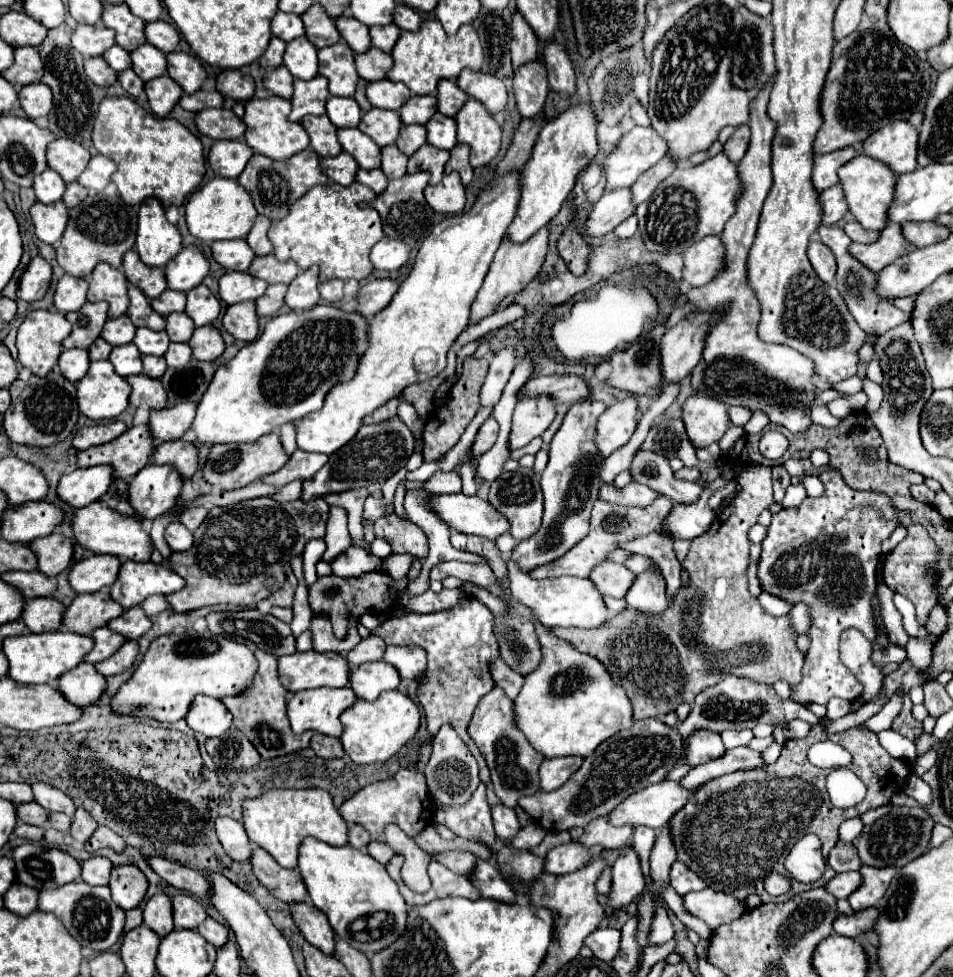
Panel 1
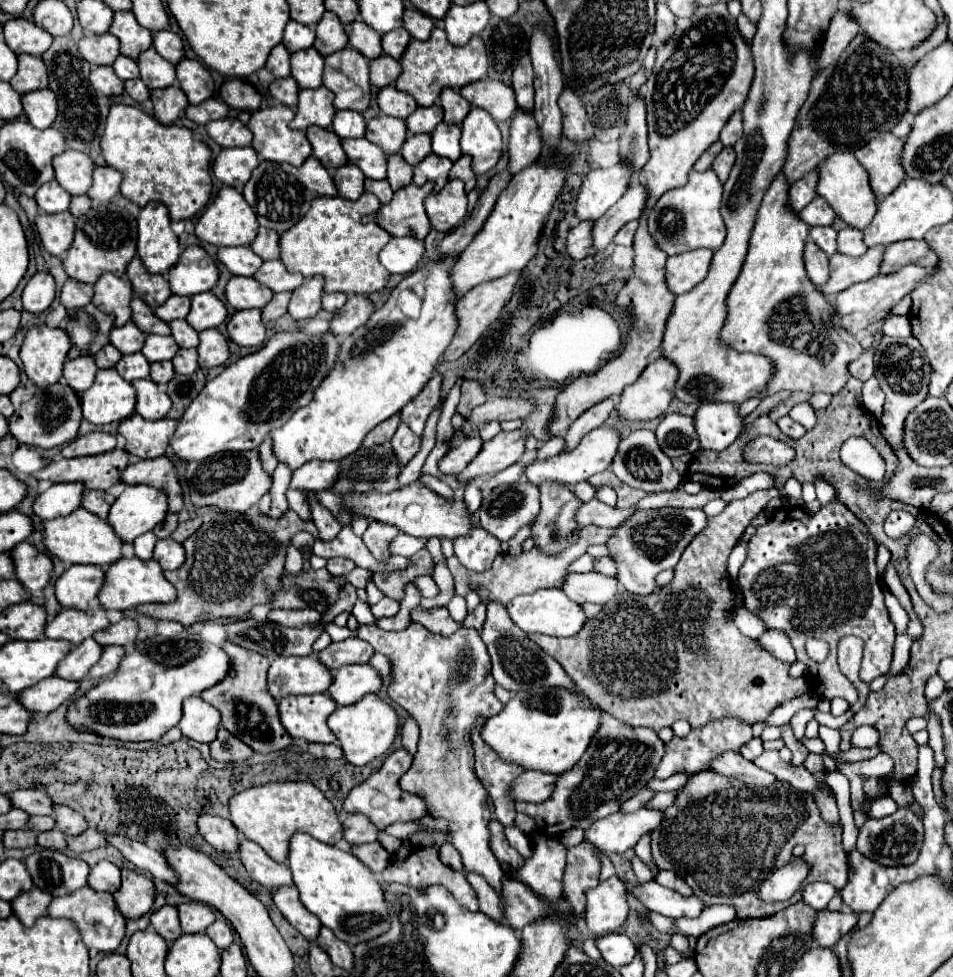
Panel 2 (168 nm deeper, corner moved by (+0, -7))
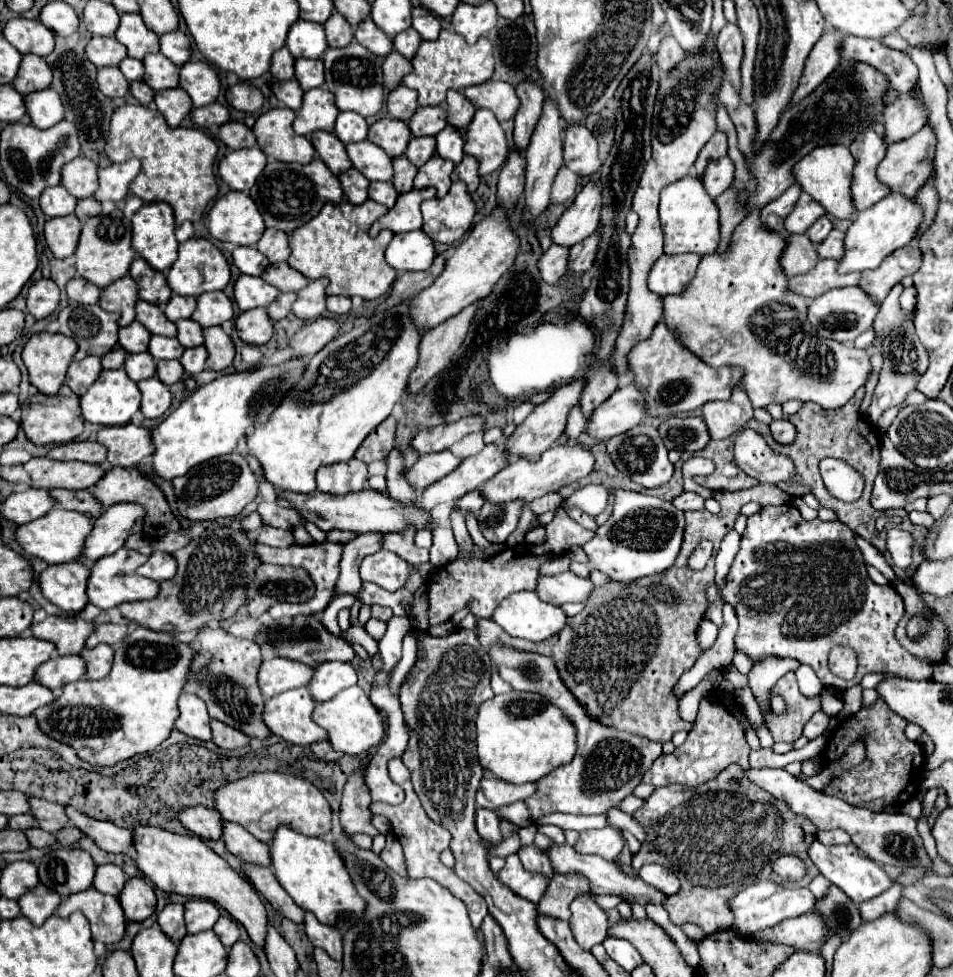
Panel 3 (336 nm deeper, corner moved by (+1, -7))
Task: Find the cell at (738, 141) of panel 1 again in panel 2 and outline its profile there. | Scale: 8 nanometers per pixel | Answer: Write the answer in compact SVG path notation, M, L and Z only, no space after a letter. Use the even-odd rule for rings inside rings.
M724 148L716 158L714 158L714 164L712 164L712 170L718 174L720 182L726 182L728 180L728 174L734 166L734 160L736 160L736 152L734 148Z

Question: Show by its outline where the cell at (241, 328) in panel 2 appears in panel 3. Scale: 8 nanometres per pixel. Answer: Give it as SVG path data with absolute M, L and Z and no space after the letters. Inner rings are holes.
M253 308L247 312L241 312L235 322L237 334L245 344L267 344L273 336L273 322L267 316L265 308Z

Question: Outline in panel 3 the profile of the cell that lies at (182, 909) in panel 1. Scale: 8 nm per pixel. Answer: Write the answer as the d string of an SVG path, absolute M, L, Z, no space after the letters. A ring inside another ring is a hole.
M189 900L185 904L185 924L189 934L211 930L219 918L219 908L211 900Z

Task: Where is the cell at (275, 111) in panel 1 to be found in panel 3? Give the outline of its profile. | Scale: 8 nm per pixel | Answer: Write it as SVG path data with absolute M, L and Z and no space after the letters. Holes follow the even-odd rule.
M273 108L261 114L253 126L257 146L269 158L281 162L309 164L315 156L315 148L307 136L299 136L293 132L293 118L295 112L289 108Z

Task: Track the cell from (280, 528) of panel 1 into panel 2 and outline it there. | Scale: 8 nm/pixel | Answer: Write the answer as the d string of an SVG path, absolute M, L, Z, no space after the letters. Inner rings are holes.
M288 510L284 518L272 520L266 518L264 514L258 518L250 516L240 516L236 512L226 512L216 516L214 520L202 524L182 546L186 550L186 562L174 570L174 572L164 572L166 580L174 584L178 596L174 602L160 602L160 604L140 604L136 610L144 616L150 616L154 620L174 620L180 622L184 628L204 622L210 618L242 618L246 616L252 606L256 604L268 604L274 592L280 590L280 574L284 568L284 558L286 558L286 546L292 540L292 536L300 530L308 530L316 534L314 522L304 522L296 512Z

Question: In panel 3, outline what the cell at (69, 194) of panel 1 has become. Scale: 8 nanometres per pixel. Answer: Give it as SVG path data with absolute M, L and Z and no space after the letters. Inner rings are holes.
M85 198L85 200L79 200L77 202L77 208L75 208L75 216L85 222L87 218L91 216L97 216L101 212L101 204L95 200L95 198Z

